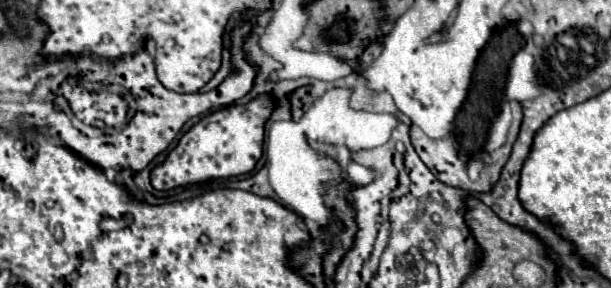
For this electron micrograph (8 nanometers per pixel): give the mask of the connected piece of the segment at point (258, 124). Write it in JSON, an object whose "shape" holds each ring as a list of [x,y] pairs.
{"shape":[[[258,96],[248,104],[232,104],[204,116],[178,140],[176,148],[170,150],[164,162],[152,168],[150,172],[152,188],[164,192],[178,186],[200,184],[206,180],[230,178],[252,172],[258,158],[262,156],[264,122],[268,120],[272,106],[274,104],[270,96]]]}

